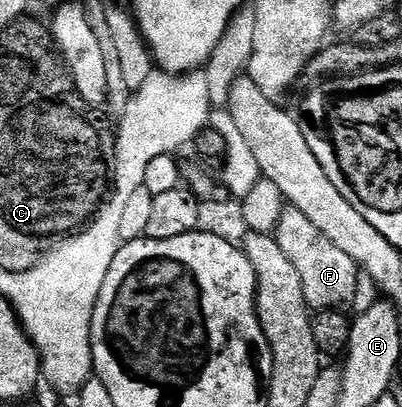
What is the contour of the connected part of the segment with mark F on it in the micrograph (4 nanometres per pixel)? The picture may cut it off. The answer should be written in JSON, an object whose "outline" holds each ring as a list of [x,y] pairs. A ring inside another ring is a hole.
{"outline":[[[286,206],[280,214],[278,227],[272,233],[278,241],[280,250],[288,257],[288,262],[296,266],[296,274],[300,274],[300,282],[304,286],[306,305],[315,313],[324,311],[346,310],[351,307],[356,297],[360,269],[340,246],[328,242],[324,234],[300,210]]]}

